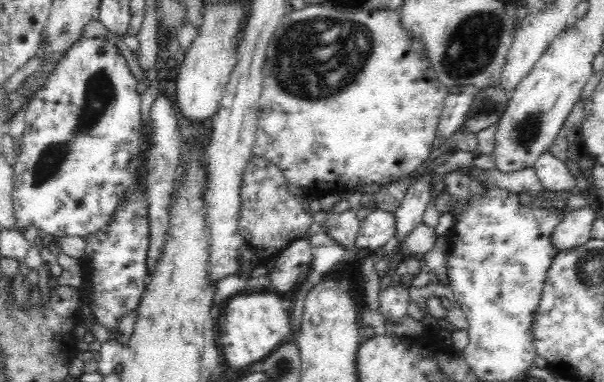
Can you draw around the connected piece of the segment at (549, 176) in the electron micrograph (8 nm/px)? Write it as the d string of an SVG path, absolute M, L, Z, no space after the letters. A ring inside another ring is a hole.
M549 151L536 160L533 170L546 190L560 192L580 188L578 178L570 174L565 162L553 156Z

